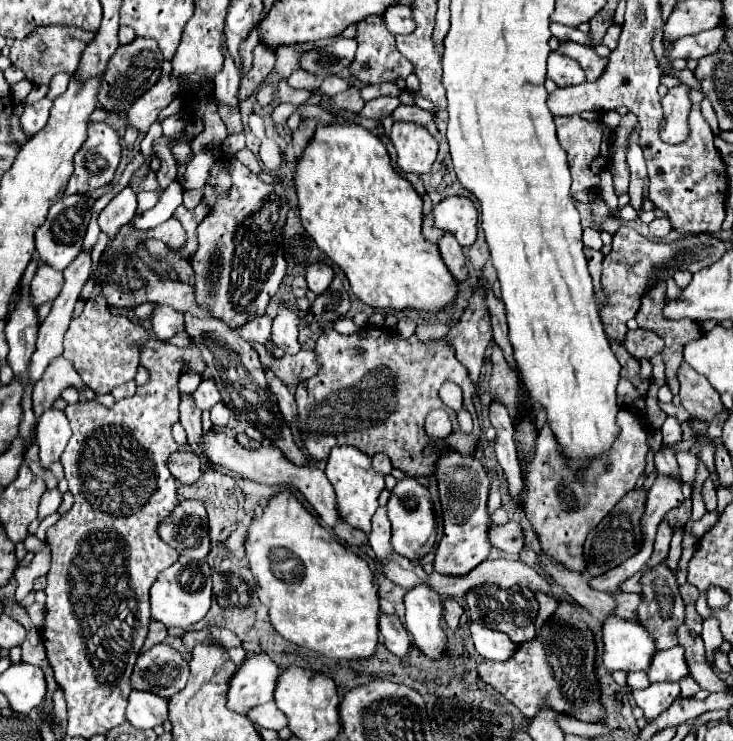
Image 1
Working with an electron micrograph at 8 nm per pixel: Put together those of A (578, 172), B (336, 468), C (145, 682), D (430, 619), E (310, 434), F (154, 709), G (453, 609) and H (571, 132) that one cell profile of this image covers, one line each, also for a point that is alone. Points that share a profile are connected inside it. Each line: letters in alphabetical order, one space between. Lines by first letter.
A H
B
C
D
E
F
G

